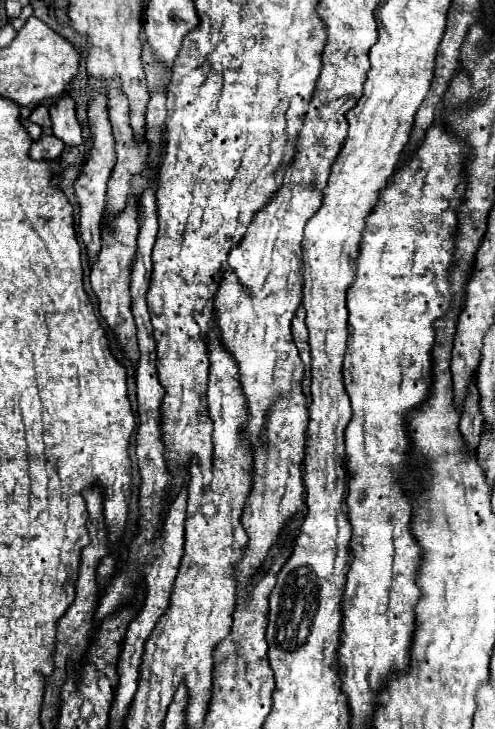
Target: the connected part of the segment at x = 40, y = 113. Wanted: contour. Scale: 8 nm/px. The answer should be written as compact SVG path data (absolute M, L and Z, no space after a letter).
M38 105L38 107L32 111L30 121L32 121L32 123L38 123L40 127L50 127L50 115L48 115L48 107Z

